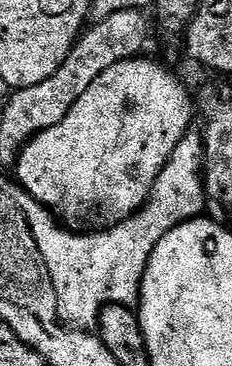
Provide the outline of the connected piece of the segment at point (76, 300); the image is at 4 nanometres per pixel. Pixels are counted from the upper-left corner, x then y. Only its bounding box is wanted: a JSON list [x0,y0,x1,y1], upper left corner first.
[17,132,207,330]

